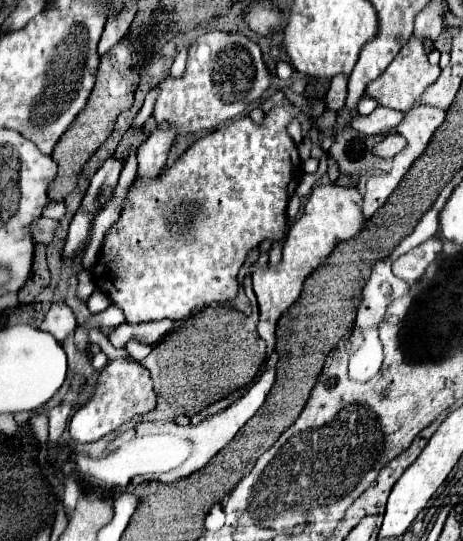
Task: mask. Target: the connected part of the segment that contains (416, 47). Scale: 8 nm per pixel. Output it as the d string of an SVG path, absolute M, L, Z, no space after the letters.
M413 34L413 38L409 38L401 46L399 54L393 58L393 62L387 66L387 70L379 78L375 78L373 82L367 84L365 94L375 98L379 106L387 106L387 108L405 112L405 110L419 106L419 98L423 96L427 86L431 86L439 78L439 74L441 74L441 68L429 64L423 42L419 42L419 38L415 38L415 34Z

